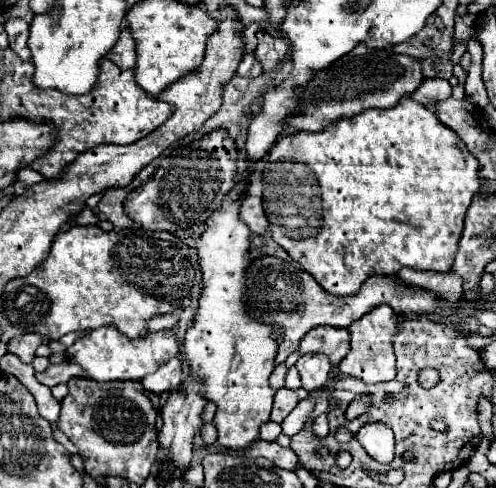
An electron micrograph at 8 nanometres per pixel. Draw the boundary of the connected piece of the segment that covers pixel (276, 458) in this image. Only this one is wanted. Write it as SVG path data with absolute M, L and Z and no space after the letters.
M261 440L253 442L243 456L247 456L247 458L259 458L259 456L263 456L263 458L271 460L273 464L283 466L287 470L295 470L297 468L297 462L299 462L297 456L295 456L295 452L291 448L283 448L279 444L261 442Z

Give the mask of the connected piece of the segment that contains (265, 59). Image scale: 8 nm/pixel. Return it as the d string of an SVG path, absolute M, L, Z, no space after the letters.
M263 30L257 32L257 40L259 40L259 44L257 44L255 54L257 54L259 62L263 64L263 72L269 72L269 70L277 68L277 64L283 62L283 58L289 52L287 42L283 38L273 36L269 32L263 32Z

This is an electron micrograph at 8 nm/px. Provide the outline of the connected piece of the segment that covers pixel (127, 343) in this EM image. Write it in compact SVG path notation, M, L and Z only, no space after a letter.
M103 326L99 330L87 332L73 346L67 348L65 356L69 362L83 366L91 380L111 382L111 380L143 380L147 374L155 372L157 366L175 358L179 354L179 342L171 330L149 332L141 338L129 340L125 334L119 334L115 326Z

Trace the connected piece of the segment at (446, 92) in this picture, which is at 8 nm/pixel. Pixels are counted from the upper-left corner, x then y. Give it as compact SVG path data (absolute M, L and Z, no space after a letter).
M425 78L423 84L411 94L411 98L423 106L447 100L449 96L451 96L451 84L441 78Z

